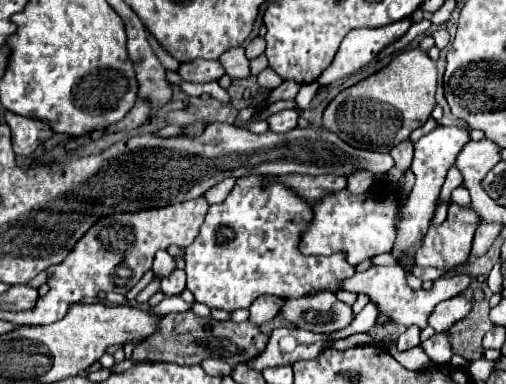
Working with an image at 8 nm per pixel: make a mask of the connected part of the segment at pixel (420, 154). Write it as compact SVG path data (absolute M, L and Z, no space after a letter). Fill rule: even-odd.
M440 125L440 127L436 127L430 133L426 133L424 137L420 137L414 143L414 161L412 161L410 169L416 175L416 183L414 183L414 189L410 193L408 203L400 209L398 223L396 223L396 241L394 241L392 251L382 253L378 257L372 257L374 265L392 265L392 267L398 265L400 267L402 265L398 261L400 257L404 257L404 255L416 255L416 249L422 247L424 233L430 227L430 219L432 219L434 209L436 209L436 199L438 199L440 187L444 183L444 177L446 177L448 169L454 165L456 155L460 153L460 149L468 143L468 139L470 139L470 135L464 129Z

